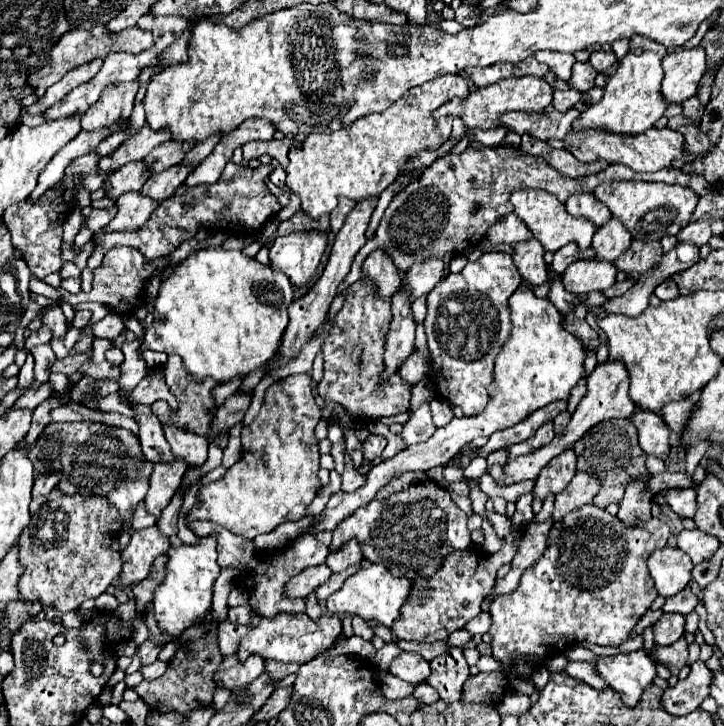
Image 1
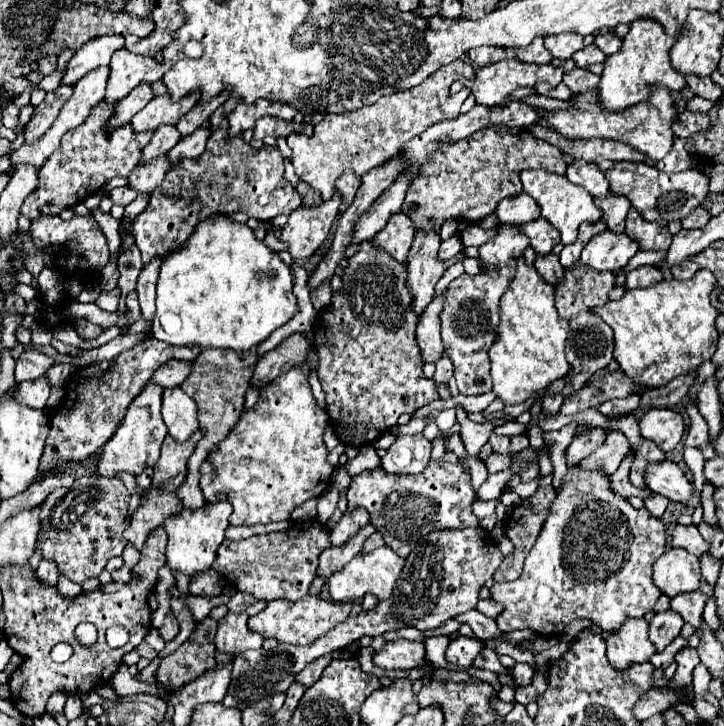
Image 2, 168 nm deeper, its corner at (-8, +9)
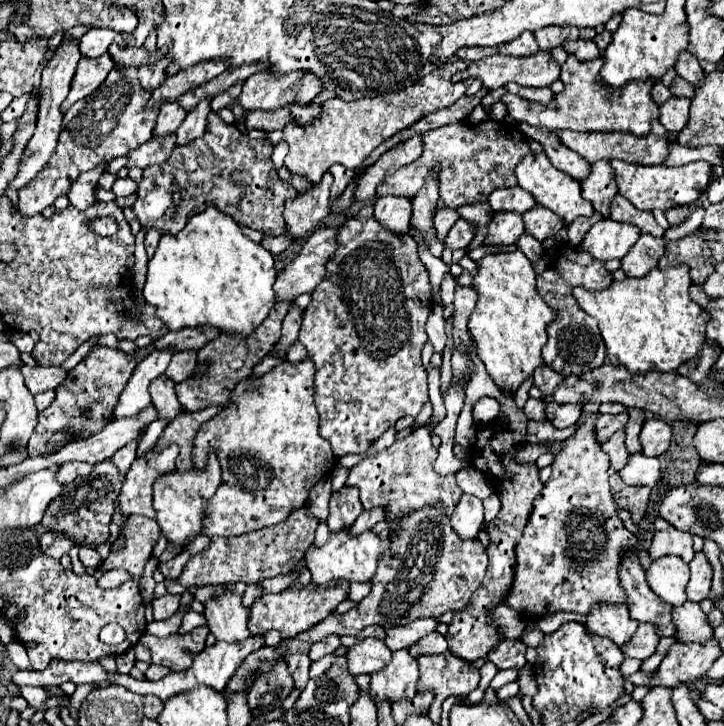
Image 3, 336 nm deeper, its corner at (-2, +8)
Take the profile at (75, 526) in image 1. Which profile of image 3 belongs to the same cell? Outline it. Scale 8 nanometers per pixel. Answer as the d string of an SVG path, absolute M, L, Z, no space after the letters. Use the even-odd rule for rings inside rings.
M110 459L96 463L90 475L78 477L62 487L62 493L48 505L48 511L42 517L42 525L54 535L72 539L76 547L96 549L98 545L110 543L110 521L120 485L122 477Z

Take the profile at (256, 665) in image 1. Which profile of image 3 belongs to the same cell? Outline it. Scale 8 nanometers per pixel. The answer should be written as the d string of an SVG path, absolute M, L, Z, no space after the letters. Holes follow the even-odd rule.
M226 593L218 599L208 601L204 607L204 617L208 621L210 633L218 641L244 641L250 637L250 631L246 627L248 623L248 607L242 607L240 603L242 595Z

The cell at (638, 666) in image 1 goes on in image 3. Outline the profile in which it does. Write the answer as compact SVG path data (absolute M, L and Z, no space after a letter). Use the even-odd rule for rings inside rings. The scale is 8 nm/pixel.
M596 607L592 615L586 615L586 623L588 631L612 639L618 647L624 647L640 625L630 617L628 607Z

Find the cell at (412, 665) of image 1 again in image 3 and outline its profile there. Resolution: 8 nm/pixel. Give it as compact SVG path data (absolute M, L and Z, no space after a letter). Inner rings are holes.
M370 637L348 647L346 657L350 663L350 673L360 675L360 673L374 673L384 669L392 659L392 651L382 639Z

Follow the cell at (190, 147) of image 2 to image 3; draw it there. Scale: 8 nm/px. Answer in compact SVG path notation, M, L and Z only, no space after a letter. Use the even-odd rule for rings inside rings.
M202 101L198 103L198 107L194 111L190 111L184 119L184 123L180 125L180 129L176 131L176 145L184 145L184 143L190 143L192 139L198 139L204 135L206 131L206 117L210 113L210 101Z

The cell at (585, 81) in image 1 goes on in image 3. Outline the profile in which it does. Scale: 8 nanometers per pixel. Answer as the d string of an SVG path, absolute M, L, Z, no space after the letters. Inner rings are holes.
M578 39L578 41L566 43L564 49L566 49L568 55L576 57L578 61L594 61L594 59L600 57L600 51L598 51L598 47L596 47L592 41L582 41L582 39Z

